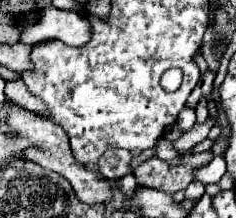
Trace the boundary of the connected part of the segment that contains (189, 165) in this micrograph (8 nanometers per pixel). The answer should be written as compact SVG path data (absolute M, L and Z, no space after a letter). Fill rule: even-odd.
M211 152L201 154L183 154L183 160L177 166L169 166L167 162L161 162L157 156L141 162L133 174L137 178L137 184L157 188L161 192L177 192L185 190L187 184L193 180L193 170L199 166L205 166L211 162Z

